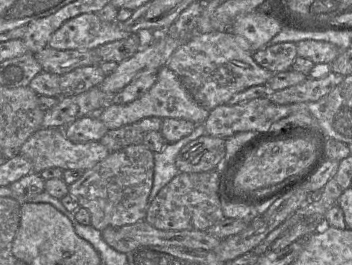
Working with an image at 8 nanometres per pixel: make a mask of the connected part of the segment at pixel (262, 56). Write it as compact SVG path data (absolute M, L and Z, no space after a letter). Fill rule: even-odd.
M283 42L269 44L253 52L254 61L272 73L284 72L291 69L297 55L296 43Z

